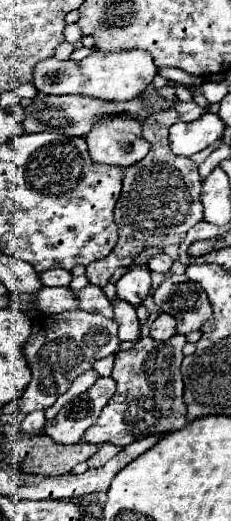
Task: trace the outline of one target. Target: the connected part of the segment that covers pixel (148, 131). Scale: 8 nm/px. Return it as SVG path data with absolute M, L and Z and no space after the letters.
M164 86L156 90L158 96L172 100L172 108L152 112L144 122L142 122L142 134L150 142L150 152L146 158L140 162L132 164L126 168L124 176L124 186L122 194L116 202L114 210L114 220L118 224L118 234L120 240L114 246L114 250L102 258L94 260L86 268L86 276L90 284L104 288L106 282L112 278L114 270L120 266L132 266L134 258L144 252L146 248L166 248L172 244L180 244L186 238L186 232L204 218L202 202L200 202L200 174L198 166L186 158L186 156L176 156L170 146L168 146L168 128L176 122L192 122L198 116L202 116L202 108L196 102L180 102L172 86Z

